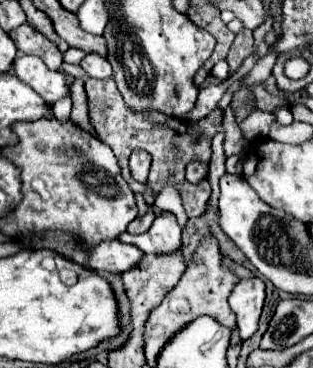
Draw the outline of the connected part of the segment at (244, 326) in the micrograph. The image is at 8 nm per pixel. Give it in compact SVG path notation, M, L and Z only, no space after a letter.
M259 277L241 279L229 295L229 307L237 315L237 327L241 341L249 339L259 325L259 317L265 301L265 283Z

